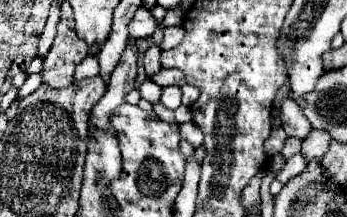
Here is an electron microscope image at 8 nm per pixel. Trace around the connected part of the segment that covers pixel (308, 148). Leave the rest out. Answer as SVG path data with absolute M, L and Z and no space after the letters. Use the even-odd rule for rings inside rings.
M310 132L310 136L302 144L300 154L306 158L306 164L312 160L322 162L322 156L326 154L328 146L330 146L330 140L328 140L328 136L324 136L324 132Z

